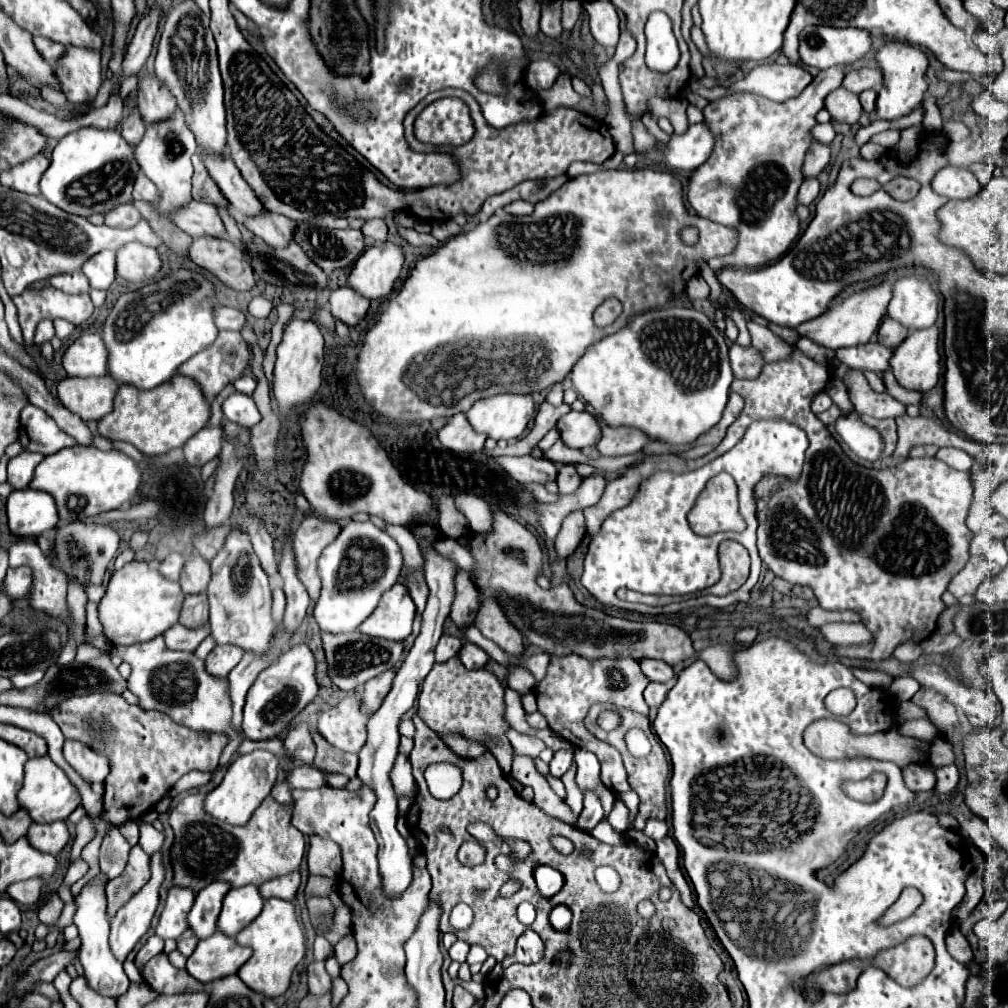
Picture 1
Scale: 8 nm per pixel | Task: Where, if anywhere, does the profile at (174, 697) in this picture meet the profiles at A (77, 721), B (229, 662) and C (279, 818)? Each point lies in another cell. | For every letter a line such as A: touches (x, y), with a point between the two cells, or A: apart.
A: touches (188, 727)
B: touches (211, 674)
C: apart

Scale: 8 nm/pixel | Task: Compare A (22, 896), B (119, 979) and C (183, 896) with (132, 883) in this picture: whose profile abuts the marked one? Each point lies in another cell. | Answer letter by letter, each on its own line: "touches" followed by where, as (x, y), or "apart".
A: apart
B: touches (106, 901)
C: apart

